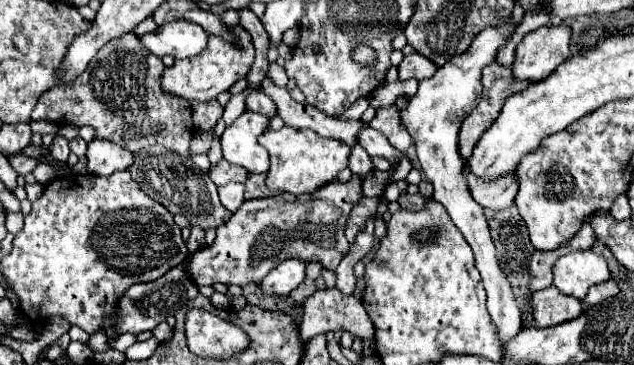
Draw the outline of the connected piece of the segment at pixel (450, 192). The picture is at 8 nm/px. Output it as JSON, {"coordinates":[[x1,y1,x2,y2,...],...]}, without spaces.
{"coordinates":[[506,18,506,22,502,20,498,26,488,26,486,30,482,30,482,34,476,36,476,40,462,56,452,58,450,62,446,62,444,68,438,68,432,78,422,80,418,86,418,92,412,98,408,98,408,106,400,110,400,126,412,136,420,166,426,178,434,186,432,198,438,200,448,210,454,226,462,232,464,240,474,250,476,268,488,292,488,312,494,324,498,326,502,346,506,346,522,330,520,308,512,294,510,280,498,266,496,248,490,238,490,228,484,216,484,208,478,202,474,202,474,198,470,196,470,188,464,178,464,162,462,162,462,156,458,154,458,130,462,120,482,98,482,82,480,82,482,68,494,62,498,48,506,44,506,40,512,36,514,30,516,30,516,22,512,18]]}

